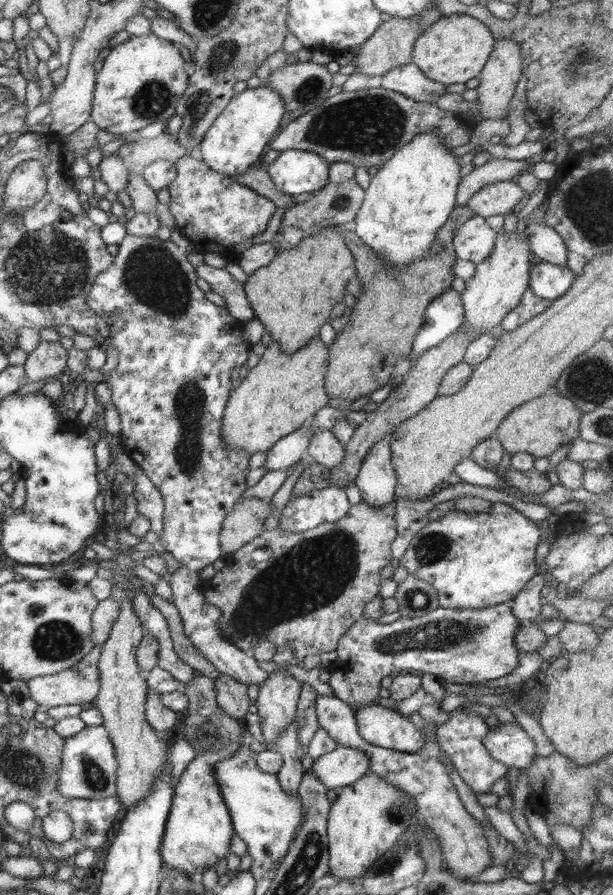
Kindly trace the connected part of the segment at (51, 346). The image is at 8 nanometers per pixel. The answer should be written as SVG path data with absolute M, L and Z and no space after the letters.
M40 341L38 346L27 353L25 363L26 382L40 381L45 378L60 378L67 368L68 350L59 341Z

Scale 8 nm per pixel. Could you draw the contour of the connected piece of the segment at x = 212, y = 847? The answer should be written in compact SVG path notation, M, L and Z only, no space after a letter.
M230 741L222 745L220 751L202 751L196 754L194 760L180 775L172 796L160 847L163 865L182 870L188 876L197 877L205 869L216 866L220 858L226 858L230 854L233 826L230 811L216 783L215 765L220 760L232 758L240 746L243 746L242 742Z

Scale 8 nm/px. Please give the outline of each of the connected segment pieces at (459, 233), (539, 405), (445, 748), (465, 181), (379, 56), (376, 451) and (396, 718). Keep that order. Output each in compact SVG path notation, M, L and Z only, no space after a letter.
M473 215L460 221L451 248L454 248L457 258L478 264L490 256L497 236L484 217Z
M553 387L542 396L514 407L495 430L494 437L502 443L503 449L512 455L520 451L528 452L534 455L534 458L550 457L558 448L570 444L580 436L580 419L583 413L576 403L562 396L558 389Z
M468 701L451 712L450 718L442 725L436 727L436 740L442 751L454 763L455 770L466 781L466 784L475 793L488 794L492 785L500 778L504 778L509 768L503 765L502 762L492 758L490 751L484 747L482 740L486 738L486 734L491 729L486 723L486 718L474 712L467 712L467 709L472 704L475 703Z
M492 159L479 168L473 169L469 174L464 175L459 182L456 193L457 209L466 207L469 198L476 194L482 187L500 182L512 181L522 173L522 171L530 169L534 160L508 160L508 159Z
M436 4L432 5L432 7L426 7L422 13L414 17L397 20L391 17L389 20L380 23L376 32L366 42L361 44L355 54L353 58L353 63L356 66L354 74L362 73L370 77L383 76L388 70L396 66L412 62L412 51L416 39L430 25L442 17L442 11Z
M390 431L382 441L370 447L354 480L361 492L362 500L370 503L372 507L382 507L397 498L397 478L390 451L392 434L393 431Z
M366 706L355 712L360 736L377 747L421 754L424 736L407 715L384 706Z

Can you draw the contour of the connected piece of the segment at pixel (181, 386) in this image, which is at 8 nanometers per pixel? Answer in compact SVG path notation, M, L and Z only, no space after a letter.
M132 234L126 235L122 244L118 247L118 253L114 256L112 265L108 267L102 273L98 273L94 279L94 284L90 291L88 291L87 304L96 311L96 314L100 316L110 316L110 342L104 344L104 348L110 346L118 352L118 366L112 371L107 373L108 379L106 384L110 390L112 390L111 402L116 407L120 416L121 430L119 432L119 442L124 448L123 457L133 458L146 473L146 476L156 485L156 488L162 493L165 509L164 509L164 526L159 533L158 547L168 550L172 556L178 560L180 566L178 570L174 570L172 574L166 576L168 584L172 588L174 597L173 606L178 610L179 616L183 623L184 635L190 640L190 643L198 650L200 654L208 660L211 664L216 666L216 670L222 673L224 677L230 678L233 682L241 682L248 686L249 684L256 684L260 686L260 683L266 681L266 677L270 673L260 668L257 660L252 656L238 648L236 645L232 645L227 642L222 635L219 628L219 621L222 618L222 612L212 604L209 604L204 597L201 590L201 580L199 573L201 569L212 565L215 560L218 560L221 555L224 555L223 550L220 546L220 531L222 530L222 523L226 518L226 515L232 510L232 507L242 497L242 492L246 490L246 474L248 474L248 460L250 460L250 453L242 447L238 449L230 449L230 447L224 444L222 440L222 414L224 414L224 408L226 408L226 402L230 398L231 392L240 386L240 383L246 378L246 375L250 372L247 368L248 350L253 347L252 343L248 343L244 337L242 337L242 331L244 323L237 321L234 316L230 315L224 307L217 306L214 302L211 302L206 297L206 293L202 291L198 285L196 285L197 273L194 266L188 261L187 253L182 252L176 243L168 240L162 240L156 235L150 236L134 236Z

